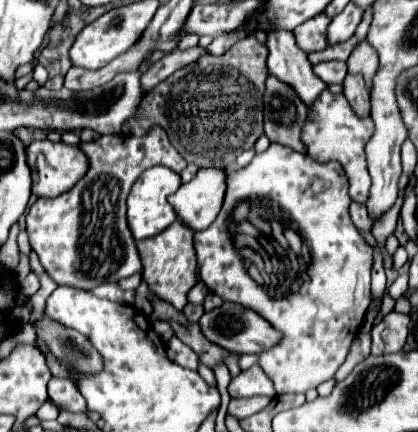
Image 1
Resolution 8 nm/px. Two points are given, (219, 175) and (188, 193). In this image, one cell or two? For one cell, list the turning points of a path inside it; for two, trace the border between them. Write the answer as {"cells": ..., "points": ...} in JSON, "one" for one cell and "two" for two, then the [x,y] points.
{"cells":"one","points":[[203,187]]}

